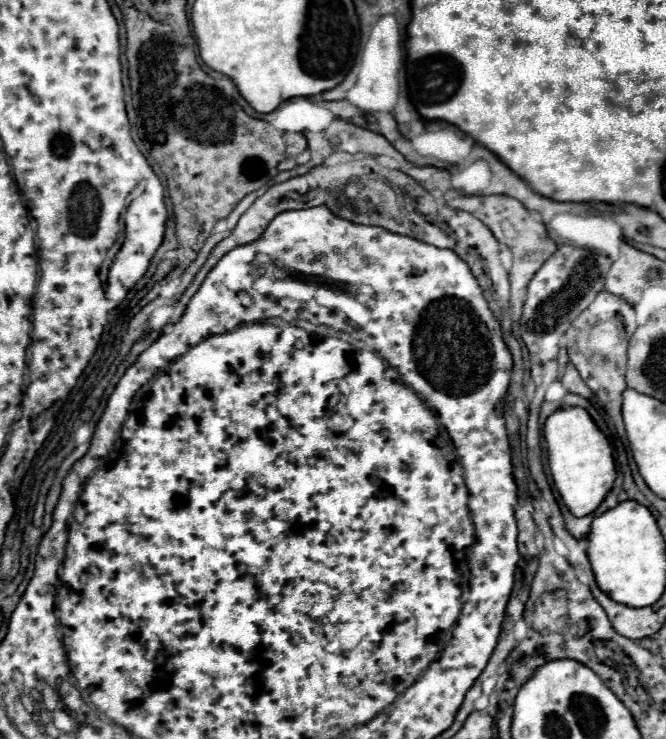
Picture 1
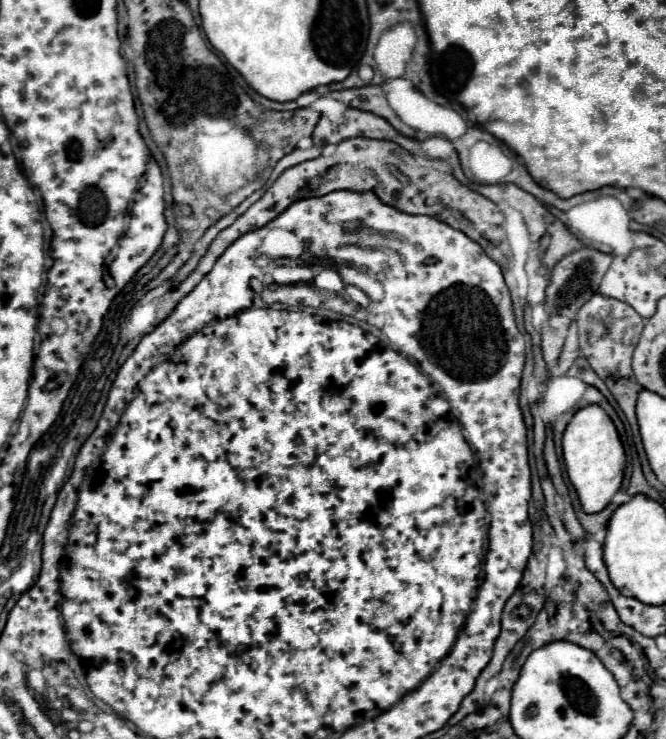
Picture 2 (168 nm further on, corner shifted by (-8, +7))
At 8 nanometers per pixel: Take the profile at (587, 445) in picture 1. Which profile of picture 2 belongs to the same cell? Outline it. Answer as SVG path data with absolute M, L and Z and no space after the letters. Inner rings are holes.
M599 405L579 409L563 435L563 459L585 513L603 511L619 491L625 471L625 451L611 417Z

